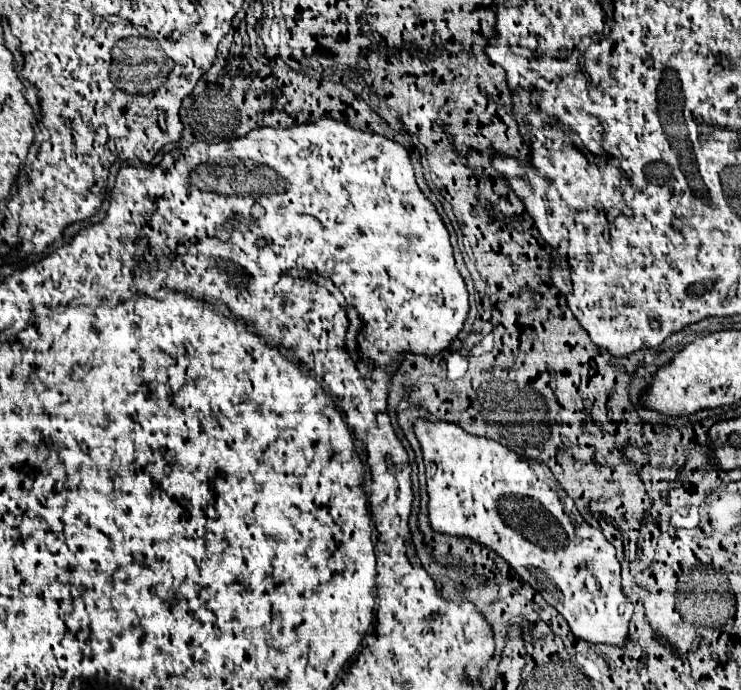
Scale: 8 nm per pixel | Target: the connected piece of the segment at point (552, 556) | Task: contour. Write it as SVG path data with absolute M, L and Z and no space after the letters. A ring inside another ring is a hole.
M419 418L415 422L415 434L421 442L423 462L427 468L429 520L433 530L451 536L465 536L495 550L567 620L571 632L579 640L625 646L629 640L633 604L621 586L621 564L615 558L615 546L605 540L601 530L583 520L573 498L559 486L549 466L519 456L491 438L467 434L449 422Z

